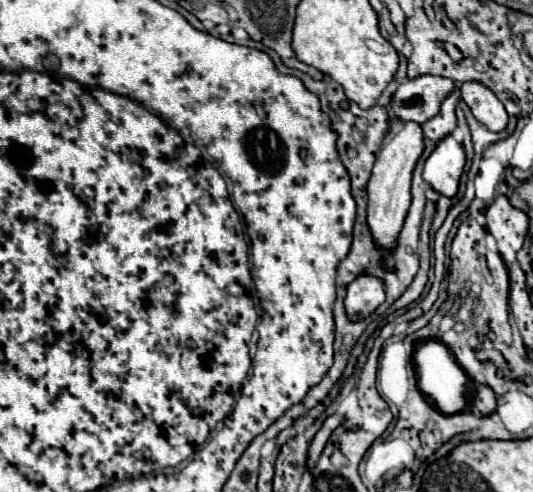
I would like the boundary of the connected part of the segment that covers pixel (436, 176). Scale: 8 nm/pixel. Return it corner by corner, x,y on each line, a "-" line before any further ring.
445,137
431,153
431,157
425,161
423,179
437,193
445,197
455,197
463,167
465,167
463,147
453,137

